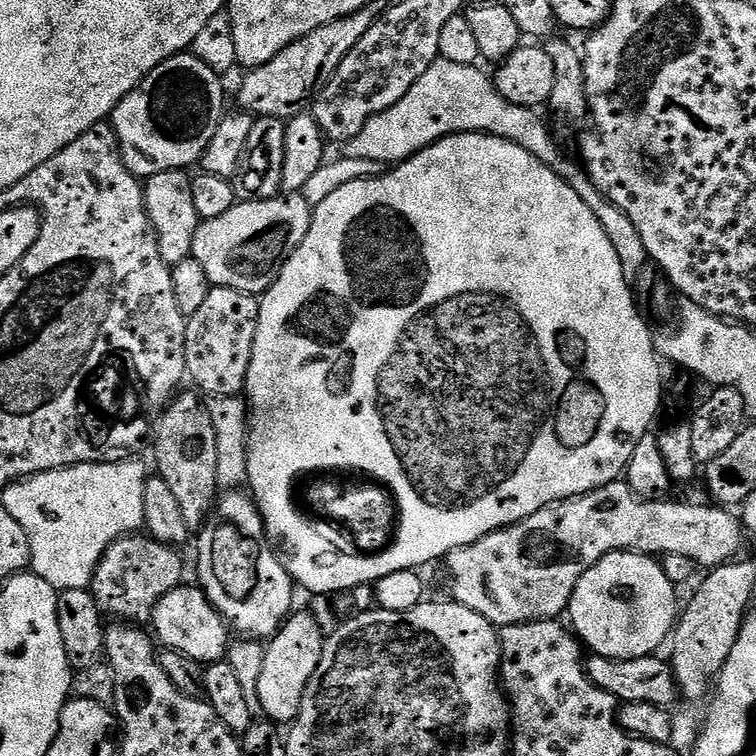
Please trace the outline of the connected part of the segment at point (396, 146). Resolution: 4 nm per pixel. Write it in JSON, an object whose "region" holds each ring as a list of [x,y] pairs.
{"region":[[[438,59],[432,63],[430,70],[410,86],[410,91],[402,102],[394,102],[390,110],[382,110],[366,126],[362,126],[362,134],[358,134],[347,144],[343,145],[342,152],[350,159],[370,159],[374,162],[395,166],[401,160],[409,160],[418,155],[424,148],[429,148],[447,136],[457,136],[463,132],[484,132],[488,136],[497,136],[503,140],[514,142],[526,150],[526,154],[534,154],[538,162],[542,162],[558,178],[562,178],[594,210],[594,218],[602,222],[602,230],[606,230],[606,238],[618,250],[618,258],[622,262],[625,276],[635,278],[640,267],[646,264],[646,253],[642,246],[642,238],[638,238],[638,230],[634,230],[634,222],[618,210],[609,200],[605,200],[601,192],[592,185],[583,167],[571,164],[560,153],[552,132],[546,121],[540,117],[541,113],[535,108],[518,106],[514,102],[506,102],[502,94],[498,94],[493,77],[488,76],[476,64],[458,66],[458,62],[446,62]]]}

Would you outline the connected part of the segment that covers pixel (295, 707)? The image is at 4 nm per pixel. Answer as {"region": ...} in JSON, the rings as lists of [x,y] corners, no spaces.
{"region":[[[297,611],[281,625],[265,647],[262,670],[259,672],[258,698],[261,713],[274,724],[289,725],[301,710],[305,686],[309,684],[321,661],[324,633],[309,611]]]}

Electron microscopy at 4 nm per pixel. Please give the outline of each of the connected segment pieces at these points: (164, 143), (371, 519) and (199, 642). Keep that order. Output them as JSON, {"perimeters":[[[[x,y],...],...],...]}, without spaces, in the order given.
{"perimeters":[[[[171,56],[147,72],[139,86],[118,102],[110,123],[120,143],[124,164],[133,176],[147,178],[166,170],[188,170],[191,164],[199,165],[226,114],[224,84],[220,80],[221,73],[210,70],[197,56]]],[[[332,464],[296,472],[296,476],[292,476],[292,484],[288,484],[288,500],[292,500],[292,512],[302,520],[324,524],[328,530],[332,530],[334,520],[340,536],[358,536],[360,554],[366,556],[368,564],[372,564],[372,560],[380,560],[380,556],[388,556],[388,552],[399,550],[402,526],[396,497],[384,492],[340,492],[332,488]]],[[[181,584],[160,599],[153,612],[153,626],[157,641],[169,651],[184,653],[203,664],[223,661],[227,657],[229,625],[198,586]]]]}

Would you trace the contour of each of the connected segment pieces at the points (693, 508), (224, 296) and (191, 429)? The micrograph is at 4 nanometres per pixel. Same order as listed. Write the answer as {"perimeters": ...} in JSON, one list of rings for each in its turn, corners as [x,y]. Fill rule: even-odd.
{"perimeters":[[[[623,479],[581,496],[554,502],[530,514],[530,518],[522,518],[522,522],[500,528],[470,546],[451,552],[446,558],[448,576],[452,579],[451,599],[474,610],[474,614],[482,614],[482,618],[491,624],[525,624],[563,617],[582,574],[611,552],[641,552],[644,556],[657,558],[682,554],[682,558],[690,558],[701,569],[720,568],[723,564],[733,563],[741,555],[746,529],[739,515],[708,504],[675,504],[672,498],[643,500],[632,493],[632,487]]],[[[212,287],[206,303],[187,317],[186,376],[205,397],[240,396],[245,391],[260,321],[260,302],[253,293]]],[[[195,391],[184,392],[172,399],[164,411],[154,421],[154,440],[156,436],[156,468],[163,480],[170,486],[174,499],[182,509],[182,518],[186,522],[189,533],[199,533],[200,529],[208,522],[208,517],[214,511],[218,499],[218,442],[214,438],[214,426],[210,422],[205,401]]]]}

